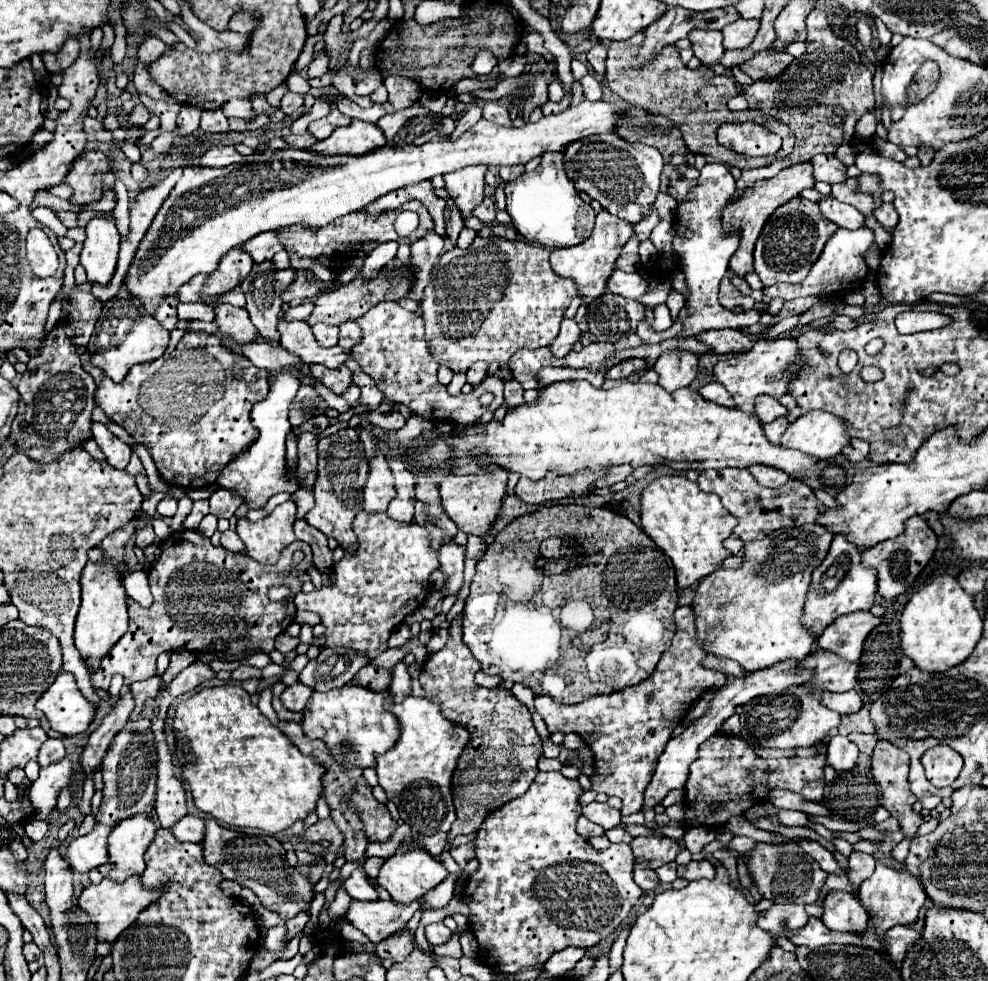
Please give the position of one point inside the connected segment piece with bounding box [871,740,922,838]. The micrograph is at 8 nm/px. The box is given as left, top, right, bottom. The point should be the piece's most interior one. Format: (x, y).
(889, 765)

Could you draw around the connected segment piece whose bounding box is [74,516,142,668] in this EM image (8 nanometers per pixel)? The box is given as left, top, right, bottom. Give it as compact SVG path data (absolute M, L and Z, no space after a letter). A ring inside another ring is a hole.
M134 516L126 526L118 528L116 532L108 534L102 544L98 544L98 550L102 552L102 560L92 562L88 560L86 568L82 570L82 604L76 616L76 630L74 630L74 642L80 654L86 658L86 662L92 668L98 668L102 656L122 638L128 630L128 612L126 612L126 590L122 586L122 574L116 564L124 562L124 548L128 540L136 534L140 526L140 516Z

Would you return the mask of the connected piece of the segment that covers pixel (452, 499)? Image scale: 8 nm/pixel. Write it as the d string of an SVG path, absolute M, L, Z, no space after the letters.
M488 464L484 466L484 472L478 474L456 474L450 468L440 470L442 480L440 480L440 498L442 498L442 508L444 514L466 534L476 534L482 536L484 530L498 518L502 510L502 498L506 494L506 482L508 474L500 466Z

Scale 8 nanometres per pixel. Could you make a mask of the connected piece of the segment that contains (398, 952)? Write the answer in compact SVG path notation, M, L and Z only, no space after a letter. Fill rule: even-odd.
M408 928L400 930L400 934L392 934L386 940L382 940L380 944L374 944L374 954L380 958L394 958L396 962L406 960L410 956L410 952L414 950L412 940L414 934L408 932Z

